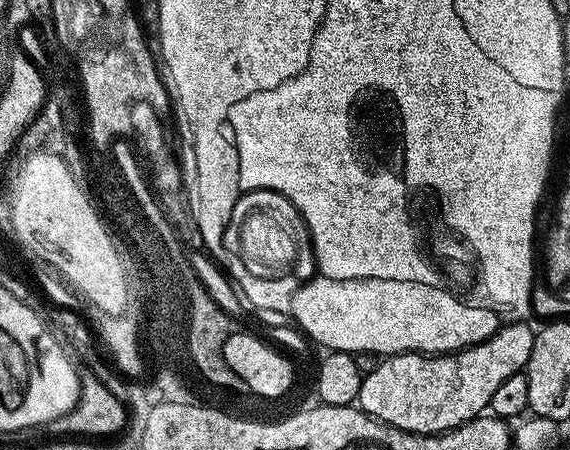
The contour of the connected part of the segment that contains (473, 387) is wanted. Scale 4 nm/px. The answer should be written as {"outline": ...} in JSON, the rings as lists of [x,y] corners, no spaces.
{"outline":[[[525,320],[513,321],[517,322],[506,321],[487,340],[451,354],[390,354],[382,357],[379,368],[362,377],[356,405],[364,414],[412,434],[444,434],[446,430],[455,430],[464,422],[484,415],[499,384],[510,376],[522,373],[531,356],[534,327],[529,327]]]}

